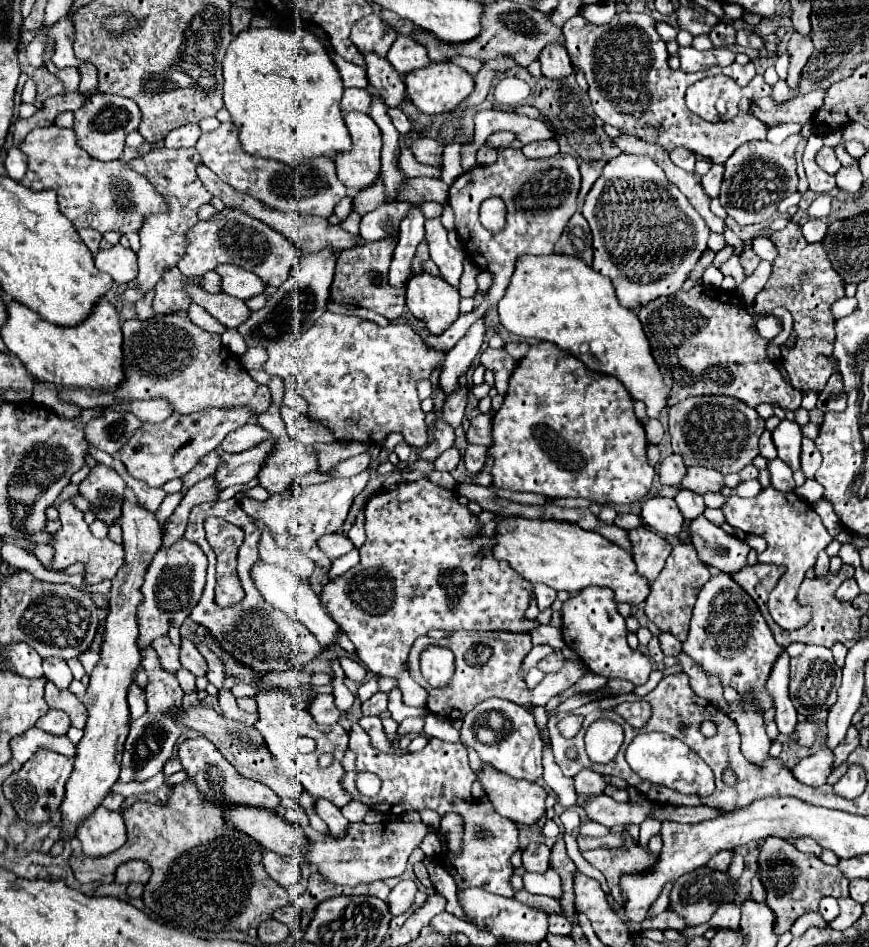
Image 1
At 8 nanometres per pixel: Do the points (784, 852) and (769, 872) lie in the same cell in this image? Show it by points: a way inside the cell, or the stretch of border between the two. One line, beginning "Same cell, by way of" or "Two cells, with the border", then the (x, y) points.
Same cell, by way of (774, 862)

